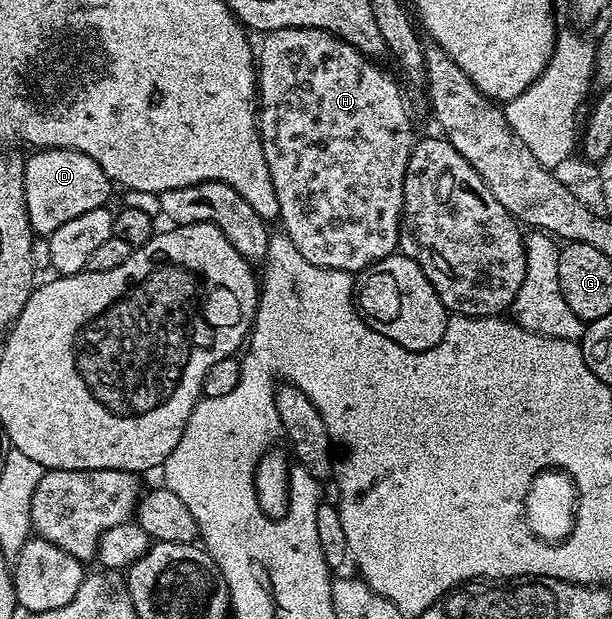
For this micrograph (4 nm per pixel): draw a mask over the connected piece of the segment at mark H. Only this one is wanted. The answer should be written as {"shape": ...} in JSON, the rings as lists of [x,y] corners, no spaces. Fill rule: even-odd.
{"shape":[[[279,29],[263,34],[261,41],[264,42],[258,45],[258,128],[262,151],[266,155],[266,167],[270,167],[270,179],[274,183],[274,195],[278,195],[279,224],[284,224],[281,225],[283,232],[288,234],[294,247],[302,251],[302,259],[318,267],[359,274],[361,269],[378,263],[378,259],[386,259],[397,252],[400,244],[406,163],[410,159],[414,144],[412,121],[408,118],[408,109],[404,106],[403,95],[400,94],[401,82],[395,76],[392,78],[386,70],[379,69],[376,66],[379,64],[373,58],[365,57],[357,49],[350,47],[350,43],[321,29]]]}

